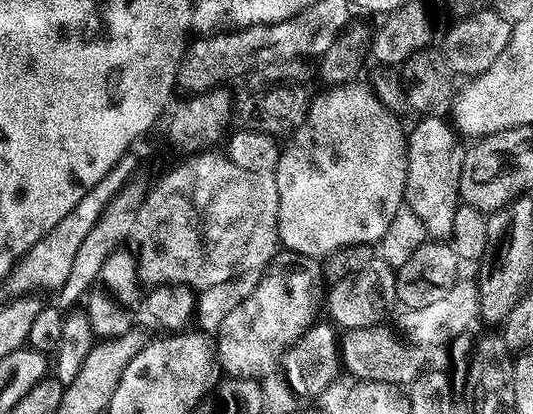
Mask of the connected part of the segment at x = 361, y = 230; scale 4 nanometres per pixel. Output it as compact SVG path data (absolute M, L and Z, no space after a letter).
M351 83L349 85L337 85L329 88L319 98L310 102L310 109L306 112L304 123L294 130L292 136L281 146L278 155L278 166L272 171L276 191L280 195L280 215L278 216L278 239L283 250L291 249L291 254L302 259L325 259L337 249L343 249L349 245L369 245L382 240L384 231L388 231L388 223L392 223L392 215L396 215L398 209L403 208L406 195L406 143L407 134L402 134L402 125L399 118L375 95L369 84Z

